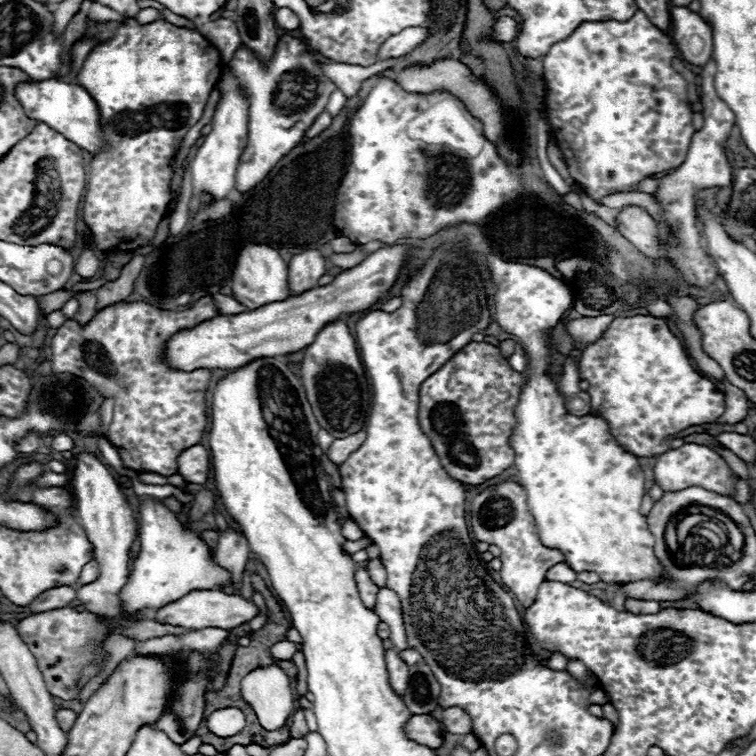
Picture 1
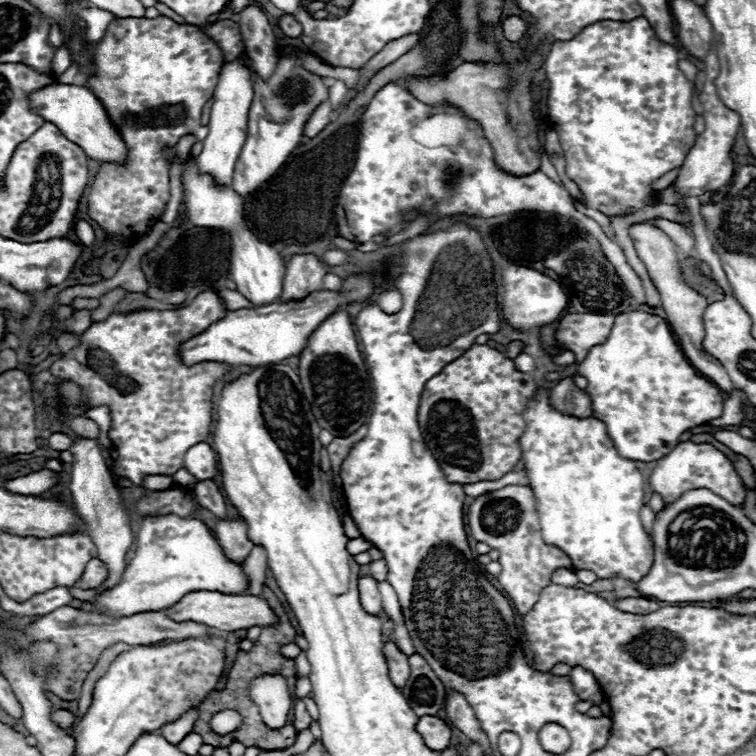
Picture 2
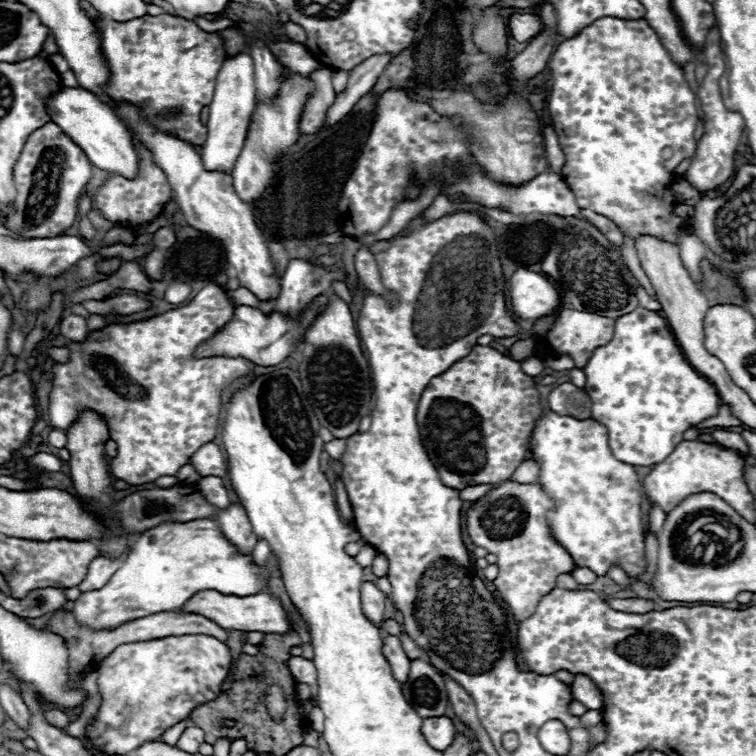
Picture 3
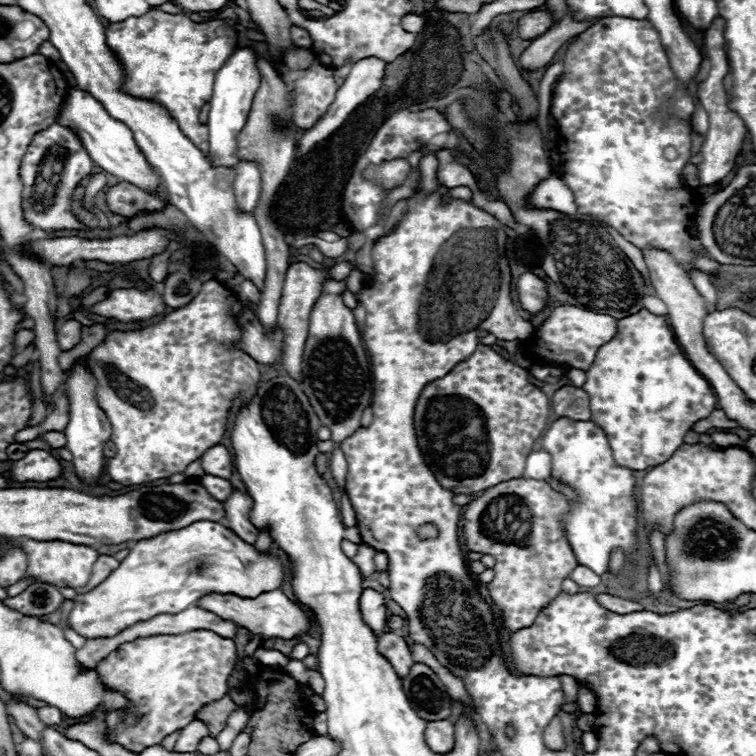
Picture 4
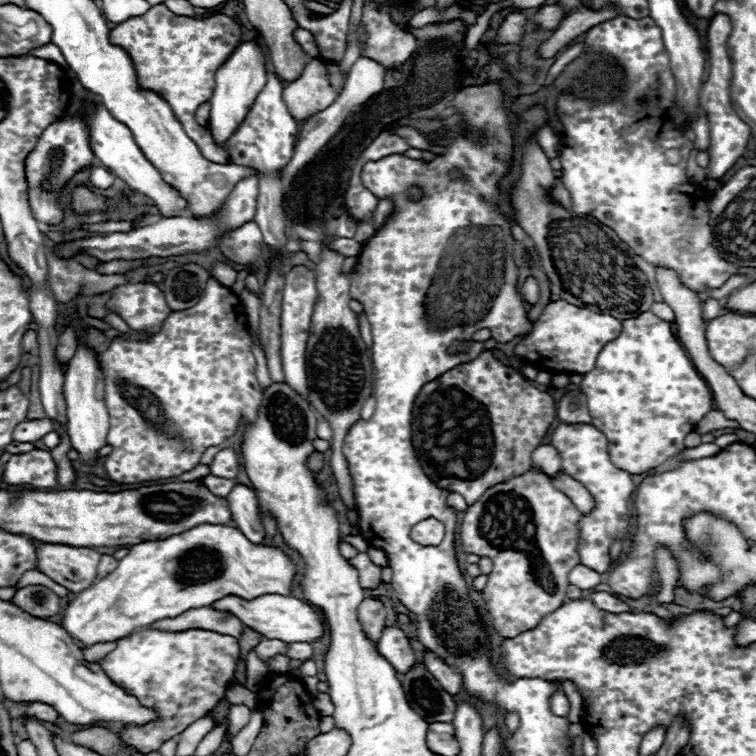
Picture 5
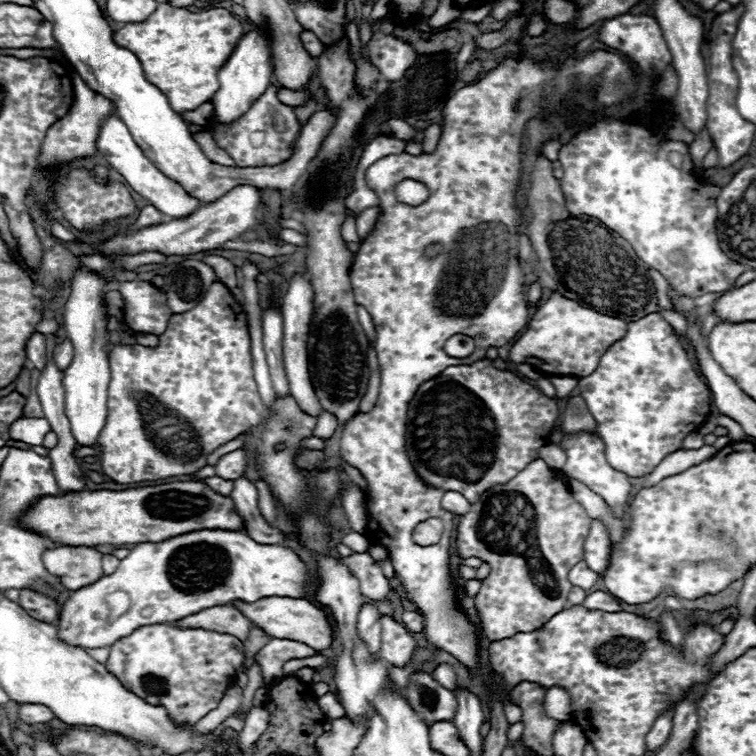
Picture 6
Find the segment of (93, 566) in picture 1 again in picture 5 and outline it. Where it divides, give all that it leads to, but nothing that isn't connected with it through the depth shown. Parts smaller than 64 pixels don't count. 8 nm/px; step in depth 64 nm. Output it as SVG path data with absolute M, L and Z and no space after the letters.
M104 554L102 558L100 558L100 564L98 564L98 578L102 578L102 576L108 576L114 568L118 566L118 560L114 558L114 556L108 556L108 554Z

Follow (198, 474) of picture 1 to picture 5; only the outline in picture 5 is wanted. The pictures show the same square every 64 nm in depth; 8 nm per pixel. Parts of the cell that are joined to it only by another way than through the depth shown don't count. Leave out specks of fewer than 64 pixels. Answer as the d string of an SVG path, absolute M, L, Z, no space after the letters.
M232 448L230 450L222 450L216 454L214 462L210 464L210 472L214 476L230 476L230 478L236 478L238 472L240 472L240 454L234 452Z

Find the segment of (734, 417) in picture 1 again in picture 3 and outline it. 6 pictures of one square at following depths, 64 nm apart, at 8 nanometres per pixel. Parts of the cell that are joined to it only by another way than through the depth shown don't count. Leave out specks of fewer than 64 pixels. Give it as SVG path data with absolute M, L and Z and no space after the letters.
M720 406L720 410L718 410L716 416L712 416L712 418L708 418L708 420L696 424L694 428L696 428L696 430L700 430L700 428L714 428L714 426L718 426L718 428L728 428L728 426L740 426L740 424L742 424L742 422L740 422L738 418L730 416L730 408Z

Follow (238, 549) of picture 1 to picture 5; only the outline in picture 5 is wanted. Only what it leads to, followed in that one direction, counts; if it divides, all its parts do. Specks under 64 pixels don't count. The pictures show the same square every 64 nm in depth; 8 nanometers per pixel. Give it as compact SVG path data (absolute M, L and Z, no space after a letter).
M236 484L228 494L230 512L234 516L236 528L254 544L264 540L264 524L258 516L258 498L256 492L246 484Z

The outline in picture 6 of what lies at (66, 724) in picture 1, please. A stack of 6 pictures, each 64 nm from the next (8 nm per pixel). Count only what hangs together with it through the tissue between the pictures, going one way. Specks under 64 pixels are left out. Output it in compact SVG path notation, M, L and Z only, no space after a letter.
M20 704L18 706L18 718L26 724L44 724L54 718L54 714L42 706L42 704Z

